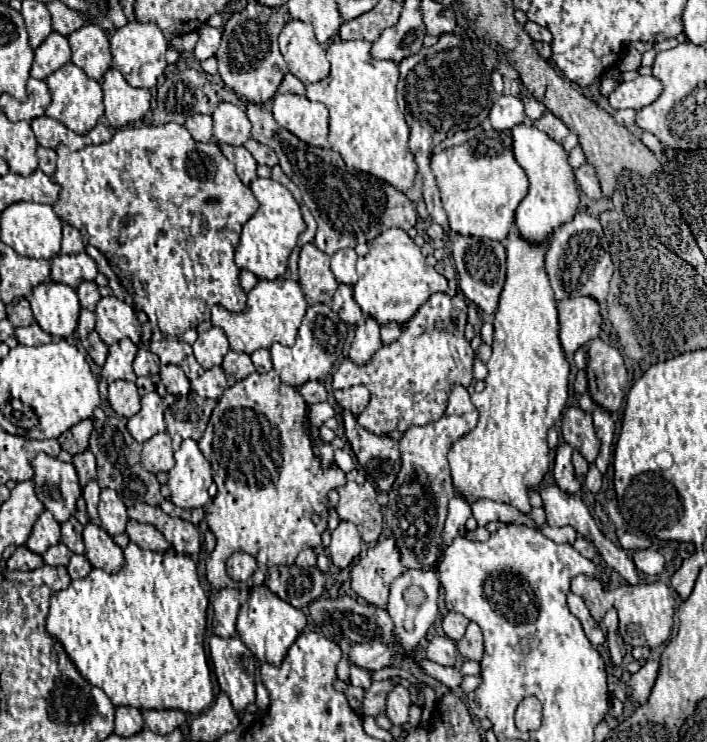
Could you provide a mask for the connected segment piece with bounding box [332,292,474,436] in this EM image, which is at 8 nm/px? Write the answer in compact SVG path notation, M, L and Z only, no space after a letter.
M444 292L432 294L404 326L400 338L382 346L368 364L356 366L354 362L344 360L332 376L332 386L338 390L362 384L370 390L370 404L358 416L358 424L378 436L434 422L446 410L450 386L456 382L468 386L472 382L474 352L470 342L464 338L464 326L466 300Z

